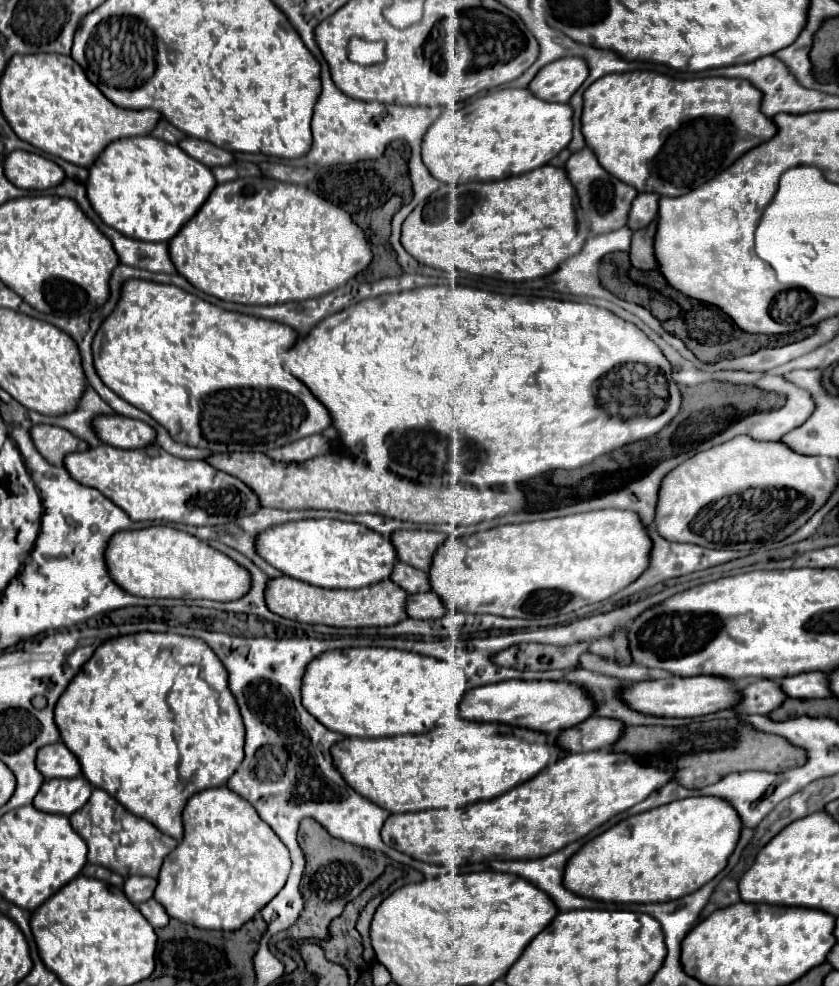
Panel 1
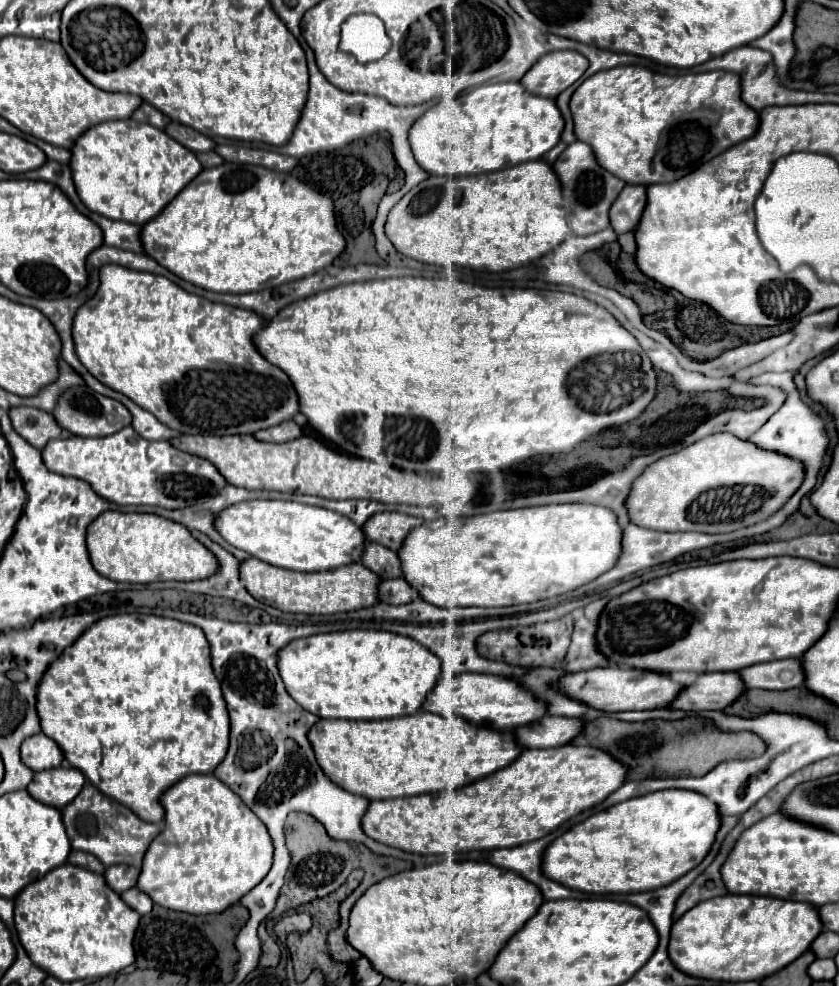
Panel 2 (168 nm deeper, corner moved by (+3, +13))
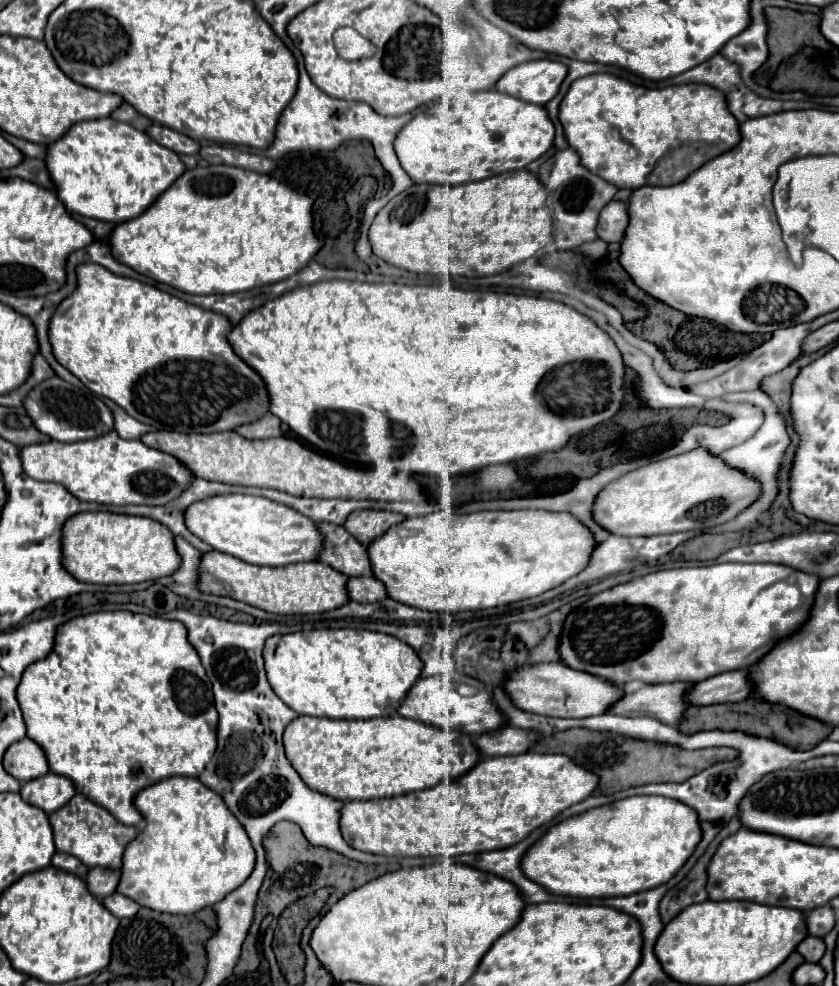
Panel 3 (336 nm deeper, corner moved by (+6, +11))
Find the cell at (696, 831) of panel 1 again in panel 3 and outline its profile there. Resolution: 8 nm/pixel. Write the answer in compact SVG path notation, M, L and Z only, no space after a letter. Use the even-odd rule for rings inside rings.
M658 795L628 797L628 799L614 801L610 805L588 809L576 817L552 825L528 849L528 853L524 853L520 861L520 869L524 869L524 875L530 881L544 885L544 889L556 895L584 897L584 899L618 897L628 893L640 893L644 889L654 889L666 883L668 879L672 879L674 873L694 853L700 839L702 839L702 831L698 825L698 817L688 805Z

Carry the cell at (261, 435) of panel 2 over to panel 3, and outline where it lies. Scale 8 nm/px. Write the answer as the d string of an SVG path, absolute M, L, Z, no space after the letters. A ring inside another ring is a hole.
M266 413L260 417L260 421L254 421L252 425L240 425L240 429L234 429L238 435L246 439L266 439L266 437L278 437L280 433L280 419L272 413Z

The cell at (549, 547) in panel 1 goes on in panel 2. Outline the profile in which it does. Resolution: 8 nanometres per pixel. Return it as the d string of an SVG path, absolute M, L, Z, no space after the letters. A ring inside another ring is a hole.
M541 505L415 527L399 559L403 577L437 607L509 607L551 599L591 583L615 567L621 533L615 513L607 507Z

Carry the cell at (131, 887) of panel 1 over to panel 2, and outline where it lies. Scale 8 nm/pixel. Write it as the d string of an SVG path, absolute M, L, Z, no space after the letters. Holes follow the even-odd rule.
M111 865L105 871L105 879L107 885L115 891L115 893L123 893L131 887L137 885L137 877L139 877L139 867L127 867L127 865Z

